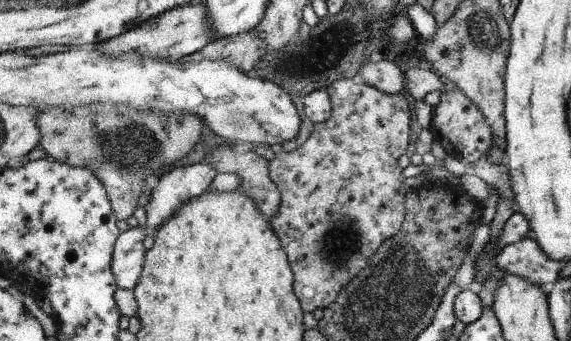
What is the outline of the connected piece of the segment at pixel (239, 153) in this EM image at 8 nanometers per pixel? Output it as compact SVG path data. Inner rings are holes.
M219 145L213 150L209 151L207 158L208 163L211 163L215 167L217 174L220 173L235 173L239 179L241 179L241 185L238 188L242 190L247 197L251 197L253 201L258 203L259 210L266 215L267 219L271 219L277 211L279 211L279 205L281 205L281 193L275 186L275 183L270 179L269 175L269 162L249 146L240 145L233 148L227 147L227 145Z

